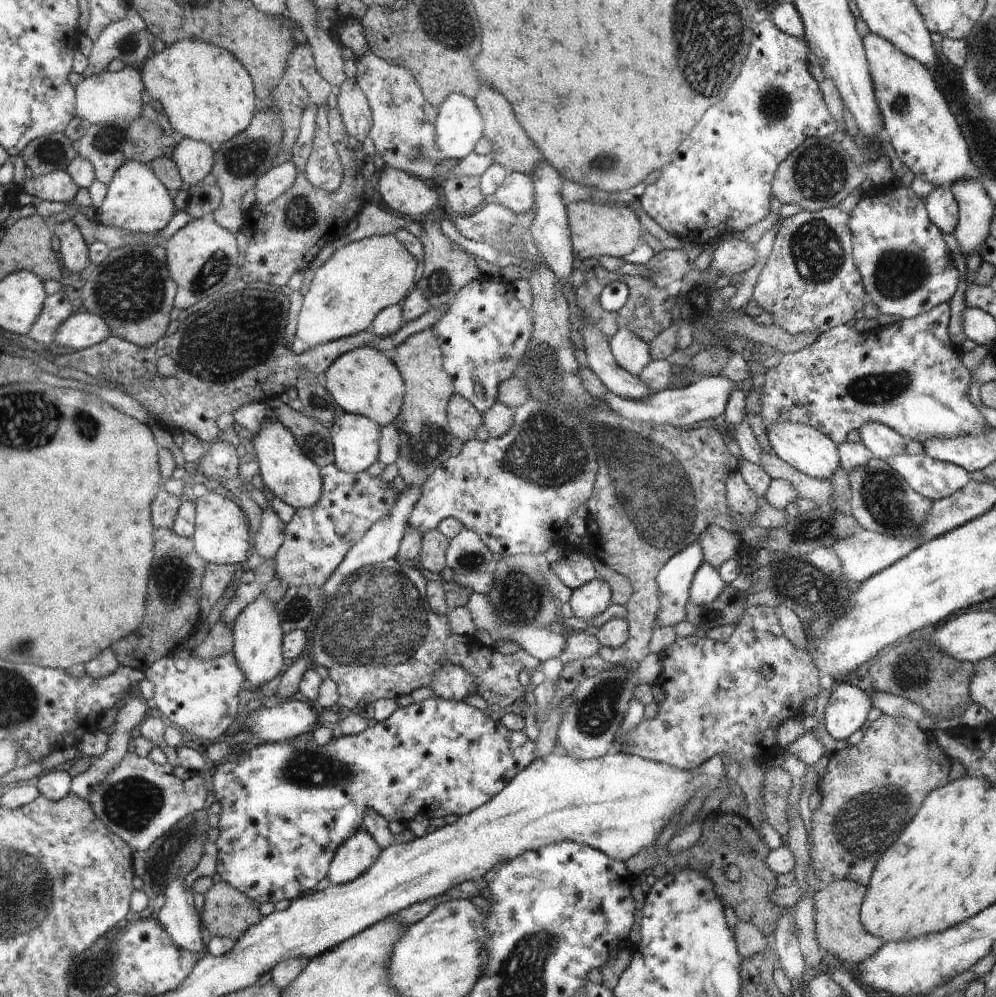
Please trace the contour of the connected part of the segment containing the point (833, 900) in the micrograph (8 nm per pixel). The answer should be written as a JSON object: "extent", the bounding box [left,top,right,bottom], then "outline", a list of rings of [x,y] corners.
{"extent":[813,879,886,966],"outline":[[[836,879],[825,886],[820,885],[813,893],[815,906],[816,942],[826,960],[828,952],[836,956],[836,960],[856,966],[870,956],[876,955],[886,943],[883,938],[872,936],[864,928],[862,921],[862,904],[867,894],[867,887],[854,881]]]}

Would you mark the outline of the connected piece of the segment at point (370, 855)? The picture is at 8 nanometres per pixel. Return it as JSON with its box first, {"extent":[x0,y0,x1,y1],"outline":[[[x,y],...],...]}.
{"extent":[328,829,380,884],"outline":[[[366,829],[351,837],[352,840],[336,852],[336,864],[332,864],[332,876],[328,876],[332,884],[348,884],[359,879],[380,856],[380,846]]]}

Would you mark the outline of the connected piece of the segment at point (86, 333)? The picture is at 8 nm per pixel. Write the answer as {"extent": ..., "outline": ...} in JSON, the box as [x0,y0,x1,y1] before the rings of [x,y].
{"extent":[55,311,112,351],"outline":[[[88,311],[77,312],[60,328],[55,343],[79,351],[95,347],[112,335],[112,329],[103,316]]]}

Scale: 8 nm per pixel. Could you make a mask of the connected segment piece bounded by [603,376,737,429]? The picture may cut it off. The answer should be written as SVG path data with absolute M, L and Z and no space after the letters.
M707 376L700 380L694 380L689 386L684 388L666 388L651 394L644 400L626 400L620 398L613 392L606 394L603 402L612 408L616 414L624 416L628 420L636 422L654 422L656 424L670 424L678 428L686 429L688 426L694 426L704 420L712 420L720 416L725 411L730 392L736 388L736 383L723 376Z

